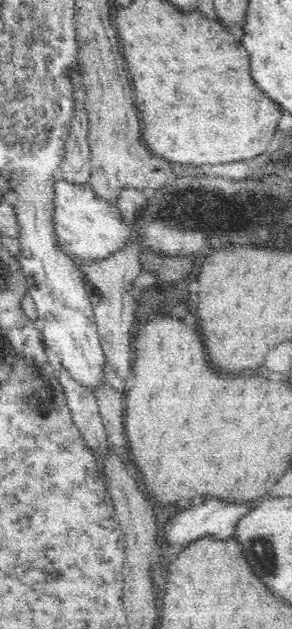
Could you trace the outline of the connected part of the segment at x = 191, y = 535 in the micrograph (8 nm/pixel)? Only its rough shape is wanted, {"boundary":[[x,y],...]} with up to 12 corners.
{"boundary":[[210,499],[160,523],[175,552],[212,536],[228,540],[257,502]]}

